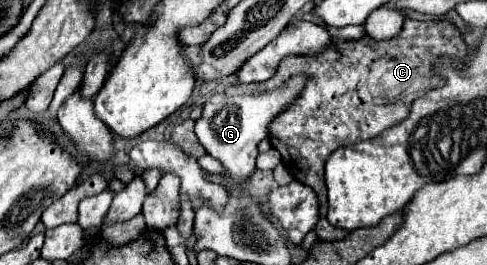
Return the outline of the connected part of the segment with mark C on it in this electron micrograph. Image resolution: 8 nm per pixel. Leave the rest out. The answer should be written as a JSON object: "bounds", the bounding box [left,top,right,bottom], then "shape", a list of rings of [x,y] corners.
{"bounds":[225,19,469,241],"shape":[[[405,19],[401,33],[395,35],[393,39],[375,41],[369,35],[365,35],[357,41],[337,39],[337,41],[329,43],[329,47],[325,47],[325,51],[321,51],[317,55],[307,55],[307,57],[305,55],[291,55],[289,59],[283,59],[281,67],[277,69],[277,75],[273,75],[273,79],[267,79],[265,83],[245,85],[245,83],[235,81],[233,85],[229,85],[225,89],[225,93],[227,95],[253,95],[253,93],[261,93],[261,91],[273,91],[273,89],[279,89],[293,75],[309,75],[309,83],[305,83],[305,87],[301,89],[301,95],[269,123],[269,141],[281,153],[283,165],[289,169],[293,179],[309,185],[317,193],[319,221],[315,225],[315,231],[317,231],[319,239],[335,241],[335,239],[343,239],[347,235],[347,231],[337,229],[327,221],[327,189],[325,189],[325,177],[323,177],[323,167],[325,167],[327,157],[339,147],[347,147],[347,145],[359,143],[359,141],[373,139],[381,131],[407,119],[409,107],[417,97],[421,97],[427,91],[437,89],[445,83],[445,79],[439,77],[435,71],[439,57],[449,57],[457,67],[465,67],[467,55],[469,55],[467,45],[465,45],[459,29],[453,23]]]}

